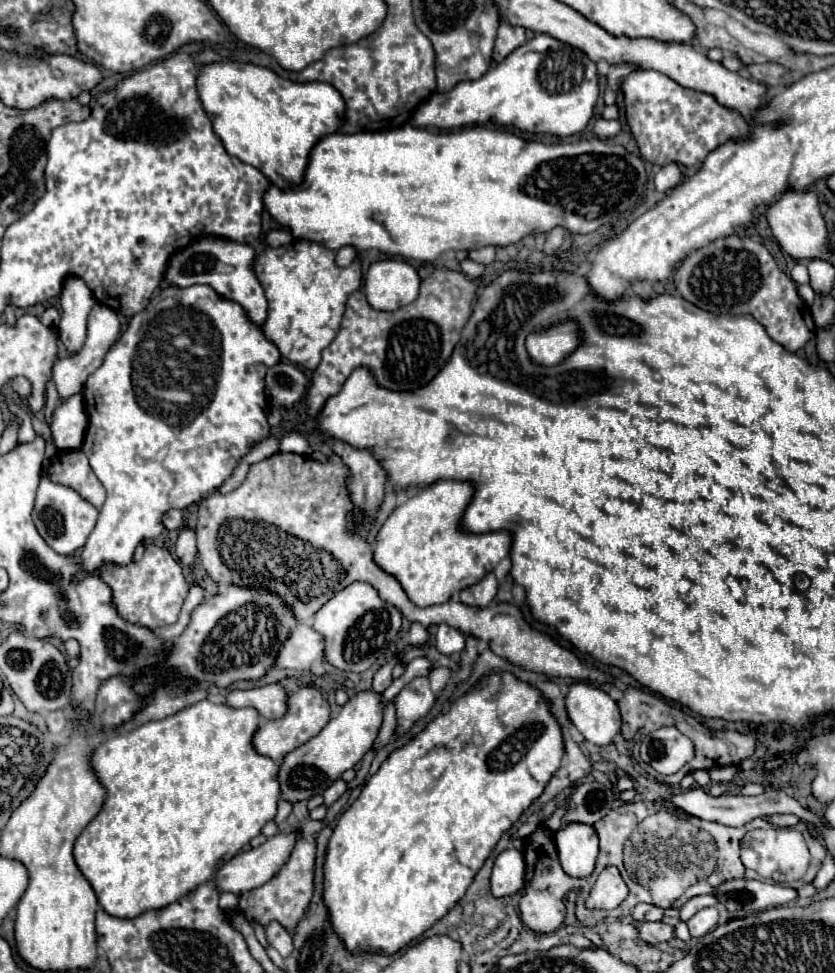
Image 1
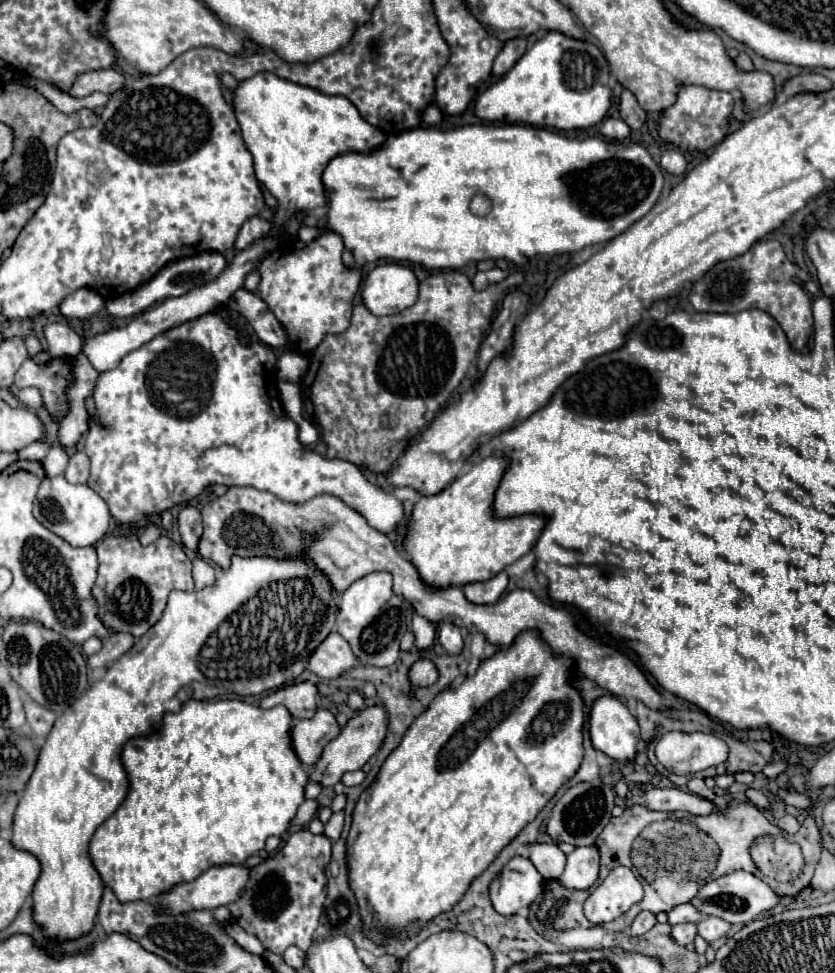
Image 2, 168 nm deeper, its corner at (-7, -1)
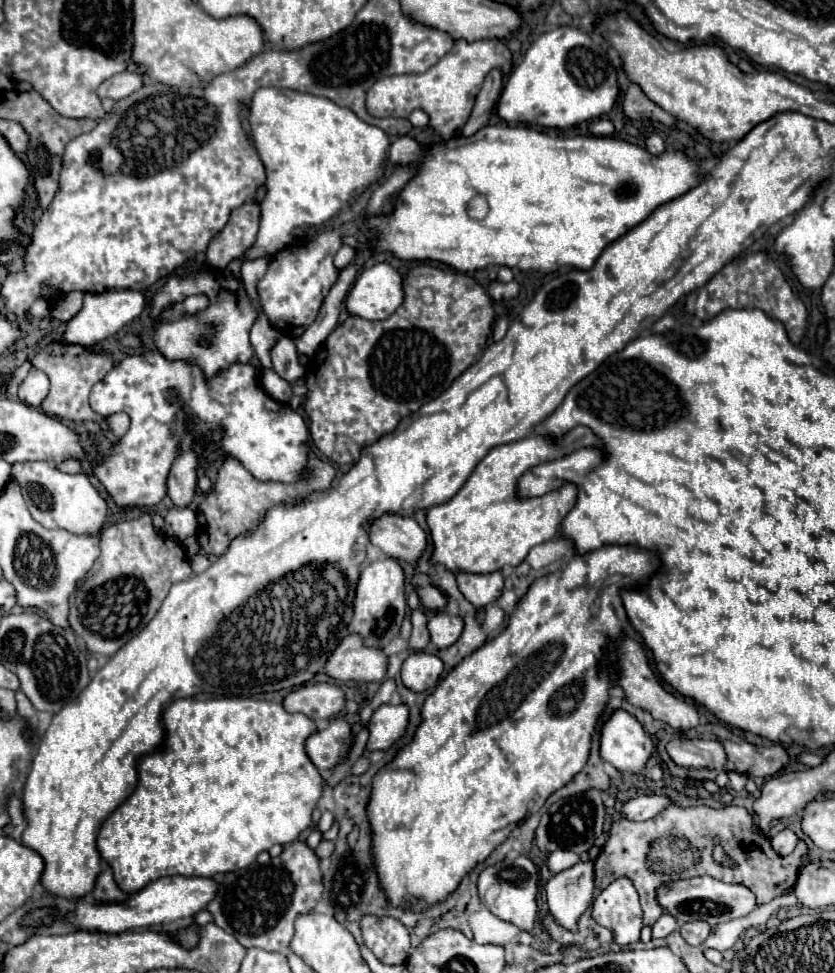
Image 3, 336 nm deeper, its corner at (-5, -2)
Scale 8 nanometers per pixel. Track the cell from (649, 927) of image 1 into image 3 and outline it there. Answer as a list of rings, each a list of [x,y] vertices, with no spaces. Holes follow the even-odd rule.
[[[691,922],[691,924],[683,924],[681,926],[681,936],[683,936],[683,940],[687,942],[687,944],[691,944],[691,946],[699,946],[699,944],[703,944],[703,940],[707,938],[707,934],[709,934],[709,924],[707,922]]]

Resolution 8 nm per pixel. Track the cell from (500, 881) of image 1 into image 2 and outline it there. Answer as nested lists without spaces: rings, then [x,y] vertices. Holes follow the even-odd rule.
[[[513,857],[489,885],[489,897],[499,915],[527,909],[541,893],[545,879],[527,857]]]

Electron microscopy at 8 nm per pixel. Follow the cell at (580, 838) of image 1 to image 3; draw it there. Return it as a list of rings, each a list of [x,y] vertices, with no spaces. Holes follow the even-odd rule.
[[[577,862],[575,866],[551,876],[545,886],[551,916],[567,930],[577,930],[579,916],[593,898],[593,862]]]

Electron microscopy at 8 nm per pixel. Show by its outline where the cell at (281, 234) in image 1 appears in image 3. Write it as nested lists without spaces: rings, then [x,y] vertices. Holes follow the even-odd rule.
[[[243,204],[241,208],[233,210],[231,220],[219,232],[209,250],[207,250],[207,264],[215,268],[225,268],[231,260],[241,258],[245,250],[255,242],[255,234],[259,228],[259,204]]]

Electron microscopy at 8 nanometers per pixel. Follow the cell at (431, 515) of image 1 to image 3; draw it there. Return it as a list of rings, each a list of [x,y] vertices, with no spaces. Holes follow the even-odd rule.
[[[585,426],[573,428],[557,442],[545,440],[547,438],[543,436],[529,434],[529,438],[495,446],[475,466],[463,488],[449,502],[427,510],[425,516],[433,542],[433,566],[443,566],[453,574],[461,570],[471,574],[489,574],[501,570],[505,564],[519,566],[533,546],[557,536],[563,516],[575,504],[575,484],[565,484],[541,498],[517,498],[517,478],[545,460],[565,456],[583,446],[601,446],[601,442]]]

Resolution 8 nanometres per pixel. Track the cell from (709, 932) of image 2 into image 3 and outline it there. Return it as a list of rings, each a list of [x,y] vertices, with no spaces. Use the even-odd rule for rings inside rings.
[[[739,918],[739,920],[729,920],[729,922],[723,922],[723,924],[715,924],[711,928],[707,940],[703,942],[703,946],[705,948],[715,948],[719,952],[723,952],[727,948],[733,948],[747,926],[751,926],[751,922],[747,918]]]

